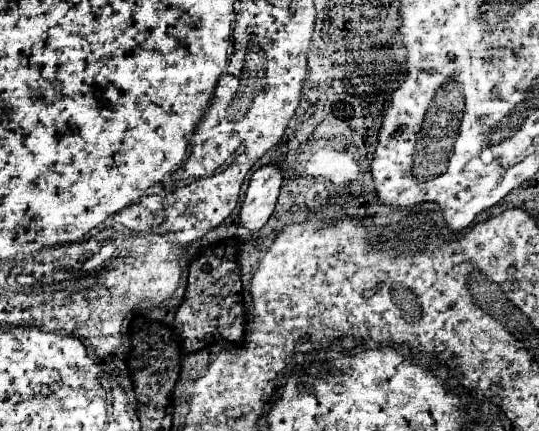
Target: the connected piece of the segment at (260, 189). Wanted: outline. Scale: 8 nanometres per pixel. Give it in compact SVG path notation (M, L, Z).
M265 165L253 173L239 211L241 225L245 225L251 233L259 231L269 221L277 205L281 181L283 175L277 165Z

